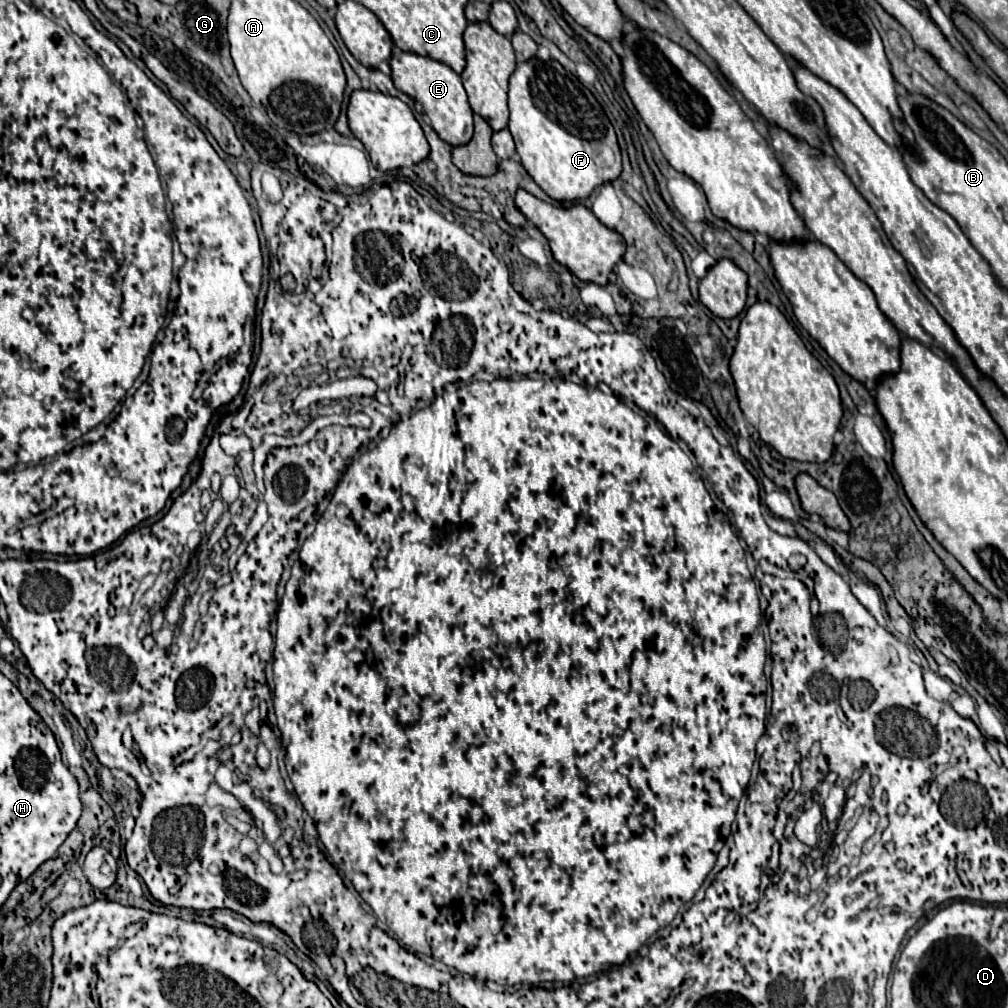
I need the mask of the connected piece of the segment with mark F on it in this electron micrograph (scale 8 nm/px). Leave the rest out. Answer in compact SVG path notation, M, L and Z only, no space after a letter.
M540 58L518 62L516 70L510 76L508 106L510 106L508 130L514 136L520 162L526 168L526 172L532 176L532 180L550 198L584 200L590 196L594 188L618 178L618 174L622 172L620 148L610 120L606 118L602 106L592 96L592 92L574 74L570 74L560 62L556 60L544 62Z

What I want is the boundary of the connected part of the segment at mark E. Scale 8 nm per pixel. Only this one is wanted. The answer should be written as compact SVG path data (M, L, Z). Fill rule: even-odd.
M394 48L390 56L390 68L392 68L392 82L394 86L414 98L422 104L426 116L430 118L432 128L436 134L448 142L450 146L460 146L472 138L472 108L468 106L468 98L462 86L460 76L446 64L432 60L428 56L420 56L414 52L402 52Z

